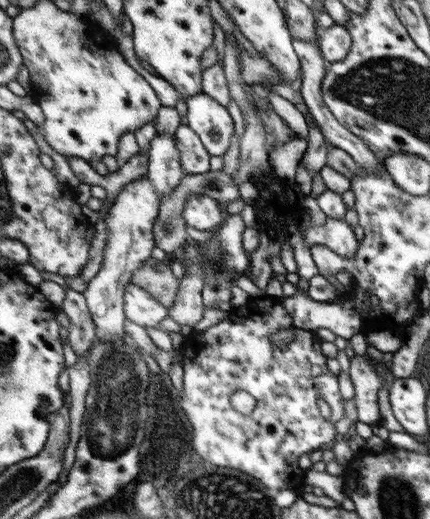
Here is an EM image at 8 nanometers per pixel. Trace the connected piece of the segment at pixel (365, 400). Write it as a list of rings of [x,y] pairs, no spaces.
[[[354,355],[349,359],[349,378],[352,382],[354,388],[354,397],[355,402],[355,412],[357,414],[357,421],[364,422],[365,424],[380,424],[381,425],[381,416],[379,415],[379,408],[377,407],[377,390],[383,386],[383,383],[388,383],[390,377],[382,378],[379,375],[372,364],[369,364],[368,355]]]

